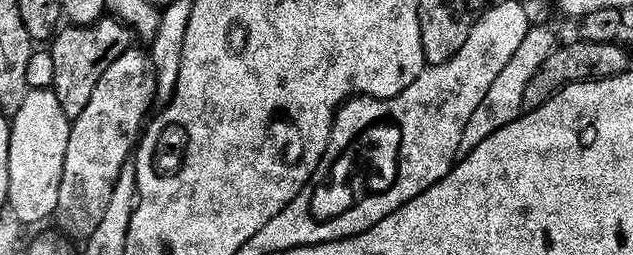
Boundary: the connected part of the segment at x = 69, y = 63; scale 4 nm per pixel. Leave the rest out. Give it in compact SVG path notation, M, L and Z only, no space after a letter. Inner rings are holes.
M105 17L89 27L68 25L57 30L50 43L54 59L54 79L50 90L58 97L58 105L62 105L62 113L66 113L68 120L82 117L98 81L102 81L102 73L106 73L122 53L133 50L133 47L132 30L112 17Z

